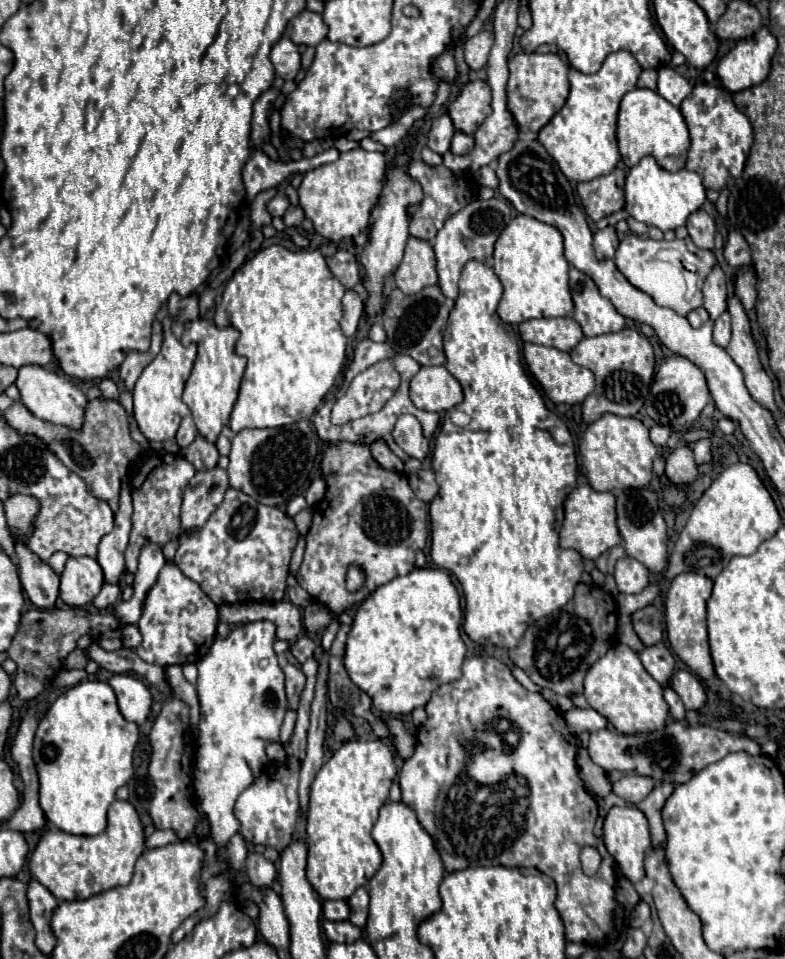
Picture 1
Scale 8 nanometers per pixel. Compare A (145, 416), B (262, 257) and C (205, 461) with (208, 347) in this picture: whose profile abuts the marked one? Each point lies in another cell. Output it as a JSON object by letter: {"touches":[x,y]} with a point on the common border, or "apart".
{"A":{"touches":[190,370]},"B":{"touches":[238,355]},"C":{"touches":[206,439]}}

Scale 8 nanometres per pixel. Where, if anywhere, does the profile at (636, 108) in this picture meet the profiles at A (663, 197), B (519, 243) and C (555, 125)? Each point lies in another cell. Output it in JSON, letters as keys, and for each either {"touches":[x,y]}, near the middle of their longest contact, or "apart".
{"A":{"touches":[657,164]},"B":"apart","C":{"touches":[617,121]}}

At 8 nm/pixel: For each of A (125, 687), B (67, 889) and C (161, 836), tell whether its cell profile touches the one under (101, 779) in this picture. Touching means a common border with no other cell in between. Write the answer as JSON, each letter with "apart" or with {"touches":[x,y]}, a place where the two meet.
{"A":{"touches":[118,706]},"B":{"touches":[85,835]},"C":"apart"}

